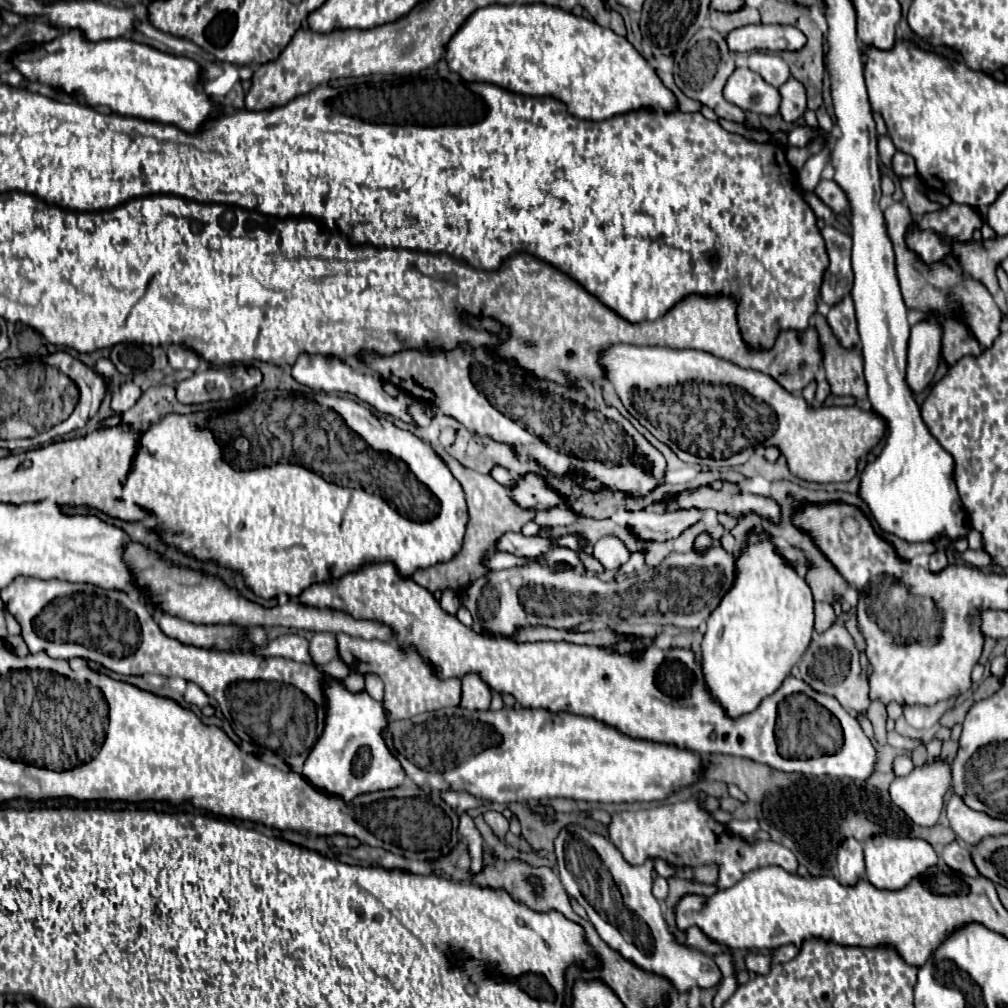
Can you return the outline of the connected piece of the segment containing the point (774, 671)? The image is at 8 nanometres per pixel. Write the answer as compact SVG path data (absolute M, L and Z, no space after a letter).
M750 531L734 563L734 583L708 619L702 669L714 697L730 717L754 711L790 675L814 631L810 585L776 551L766 531Z

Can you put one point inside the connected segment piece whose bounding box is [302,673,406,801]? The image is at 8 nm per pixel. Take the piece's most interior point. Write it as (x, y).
(355, 721)

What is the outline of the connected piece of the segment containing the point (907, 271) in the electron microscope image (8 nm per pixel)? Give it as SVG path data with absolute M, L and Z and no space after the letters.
M894 201L890 207L884 209L884 225L886 225L888 237L892 239L892 247L896 255L896 273L898 273L901 293L908 309L916 309L920 313L932 313L932 315L948 315L948 311L952 311L952 307L960 303L960 307L964 307L964 325L968 327L968 333L984 349L990 347L1000 333L998 325L1002 321L1002 311L994 303L992 295L980 281L960 273L960 269L952 267L950 263L936 263L932 271L924 271L924 267L916 263L916 255L912 255L912 251L904 247L904 229L908 229L910 221L912 221L910 211L898 201Z

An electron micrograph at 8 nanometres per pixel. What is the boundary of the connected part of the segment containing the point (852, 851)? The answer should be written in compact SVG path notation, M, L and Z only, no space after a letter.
M848 837L838 845L838 879L842 885L854 885L864 875L864 857L862 843Z

